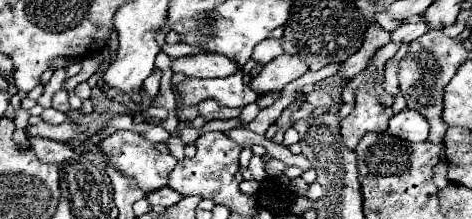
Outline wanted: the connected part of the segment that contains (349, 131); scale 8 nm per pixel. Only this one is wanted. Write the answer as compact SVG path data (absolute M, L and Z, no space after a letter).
M359 91L355 97L355 109L343 121L339 121L339 133L347 149L355 149L359 137L367 133L383 133L389 125L385 107L369 93Z

